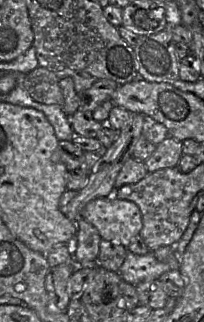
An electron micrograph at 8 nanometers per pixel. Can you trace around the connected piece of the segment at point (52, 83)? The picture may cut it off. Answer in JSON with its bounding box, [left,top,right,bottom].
[24,66,64,106]

